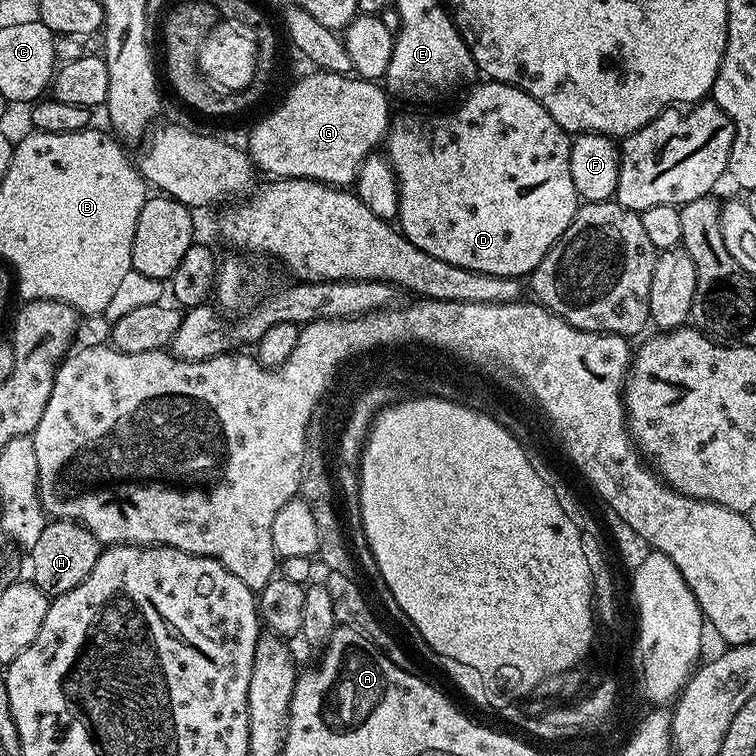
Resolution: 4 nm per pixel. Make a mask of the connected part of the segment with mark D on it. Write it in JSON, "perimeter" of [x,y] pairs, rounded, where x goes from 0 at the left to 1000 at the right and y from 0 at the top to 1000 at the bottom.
{"perimeter":[[[642,104],[639,110],[620,115],[619,128],[594,153],[554,153],[550,148],[540,148],[525,159],[522,155],[515,163],[511,205],[524,228],[524,239],[529,247],[526,302],[553,331],[574,341],[585,341],[585,347],[595,347],[595,352],[611,352],[611,357],[627,357],[632,362],[698,368],[712,352],[712,347],[717,347],[717,341],[722,341],[722,336],[734,325],[738,315],[749,310],[749,299],[759,294],[762,279],[770,269],[766,257],[759,251],[759,235],[754,235],[757,185],[753,176],[746,175],[743,167],[733,161],[733,156],[728,156],[722,140],[701,130],[701,124],[677,111],[665,111],[657,106]]]}

